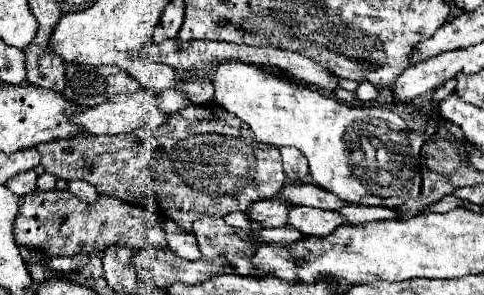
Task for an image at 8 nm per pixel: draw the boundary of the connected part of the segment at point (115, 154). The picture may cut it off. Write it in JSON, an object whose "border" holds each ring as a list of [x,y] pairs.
{"border":[[[217,105],[187,107],[185,111],[173,113],[163,127],[152,131],[137,129],[121,135],[89,135],[87,139],[61,139],[53,143],[41,143],[37,151],[41,153],[41,165],[45,167],[45,171],[55,175],[57,179],[81,179],[93,185],[99,195],[117,197],[125,203],[141,205],[155,213],[163,213],[185,231],[191,231],[193,221],[201,215],[223,217],[233,211],[247,211],[251,203],[269,199],[277,193],[273,191],[273,183],[277,183],[277,179],[281,179],[281,187],[285,183],[279,149],[257,141],[253,131],[249,131],[245,123],[241,123],[235,115],[229,115],[229,111]]]}

